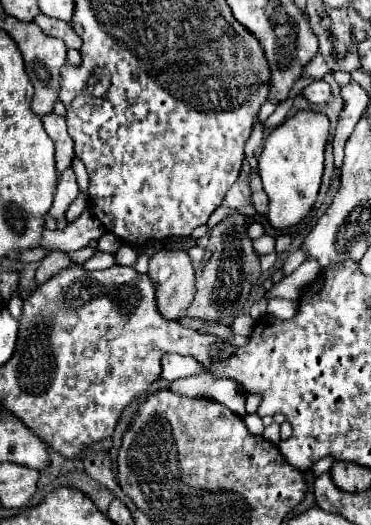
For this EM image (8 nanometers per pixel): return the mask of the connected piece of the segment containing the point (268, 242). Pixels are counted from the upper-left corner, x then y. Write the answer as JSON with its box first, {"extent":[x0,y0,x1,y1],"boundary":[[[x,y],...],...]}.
{"extent":[255,234,275,254],"boundary":[[[263,234],[261,238],[257,238],[255,242],[255,248],[259,254],[269,254],[269,252],[275,252],[275,236],[269,236],[269,234]]]}

